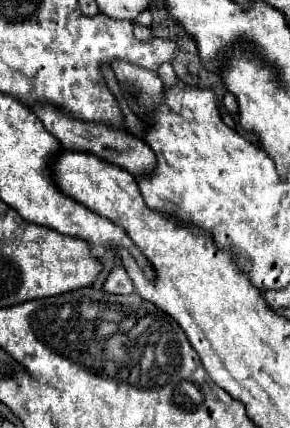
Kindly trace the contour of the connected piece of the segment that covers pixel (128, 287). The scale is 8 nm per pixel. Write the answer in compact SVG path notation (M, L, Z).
M117 264L113 268L113 272L109 274L107 282L105 282L105 290L111 294L129 294L133 292L133 282L129 278L129 274L125 272L125 268L121 264Z

